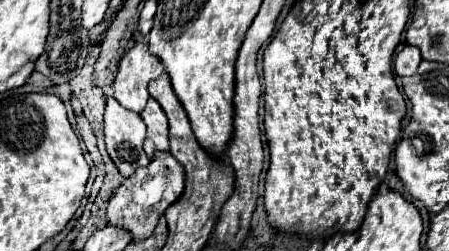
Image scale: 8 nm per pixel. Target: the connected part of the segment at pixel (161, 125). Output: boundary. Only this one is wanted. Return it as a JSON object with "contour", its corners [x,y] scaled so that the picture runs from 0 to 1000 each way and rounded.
{"contour":[[[330,394],[325,434],[312,450],[312,466],[321,474],[330,530],[321,554],[321,602],[325,618],[339,633],[343,602],[374,602],[374,474],[365,458],[365,442],[356,434],[347,394]]]}

